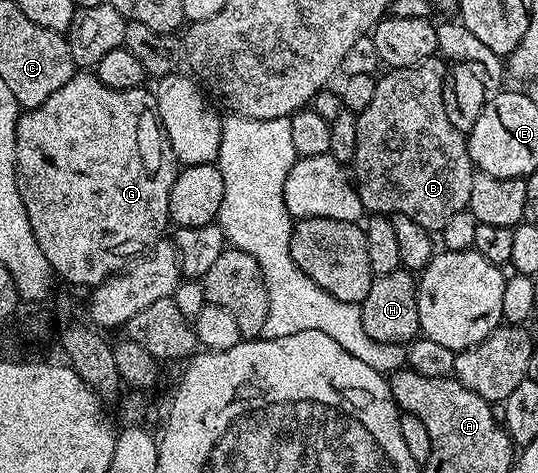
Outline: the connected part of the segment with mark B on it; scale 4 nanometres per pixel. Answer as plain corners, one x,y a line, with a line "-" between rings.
433,57
418,65
393,67
377,78
370,105
366,105
366,109
356,117
358,143
351,162
351,166
356,167
354,184
365,212
389,217
395,214
414,217
418,225
438,233
454,213
467,208
474,168
472,158
468,156
465,136
454,129
454,125
450,125
450,117
446,117
445,74
445,60

